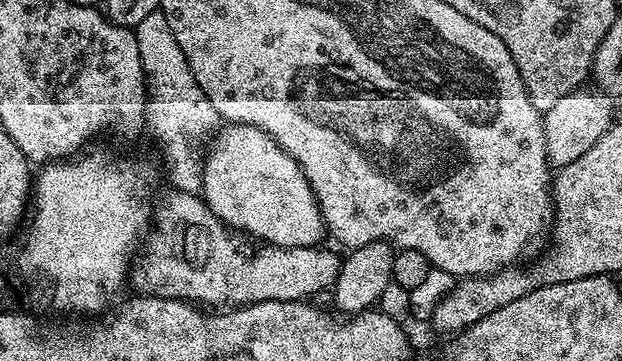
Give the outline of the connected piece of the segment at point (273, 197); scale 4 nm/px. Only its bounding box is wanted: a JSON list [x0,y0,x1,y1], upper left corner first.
[200,123,324,247]

